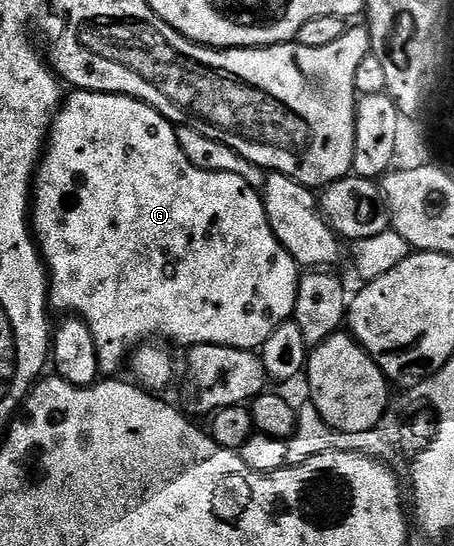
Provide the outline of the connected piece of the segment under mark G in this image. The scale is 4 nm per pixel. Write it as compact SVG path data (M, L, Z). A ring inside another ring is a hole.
M100 89L74 90L72 94L54 114L53 126L49 128L49 137L41 162L37 164L31 188L31 230L47 272L48 306L54 312L65 311L61 313L68 313L85 322L87 329L91 331L91 337L95 339L99 369L105 377L116 376L117 370L124 363L126 366L131 352L146 341L182 343L182 348L185 349L198 347L201 343L234 347L244 351L264 347L267 337L271 337L271 333L275 333L279 325L292 320L299 268L291 253L283 249L267 221L262 192L235 173L208 171L191 165L191 161L187 161L187 153L183 153L179 145L177 127L143 101L133 99L129 95L106 95Z

